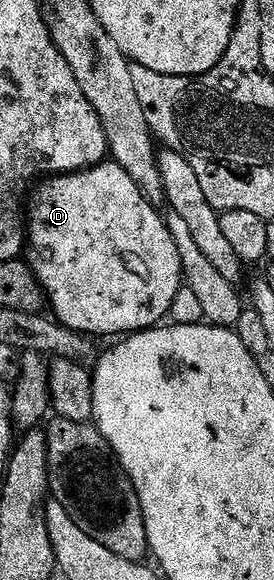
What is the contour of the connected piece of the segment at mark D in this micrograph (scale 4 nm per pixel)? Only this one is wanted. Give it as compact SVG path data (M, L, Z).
M104 161L95 164L94 167L85 167L82 171L69 171L65 175L44 178L34 188L29 199L29 222L25 227L25 259L30 263L37 281L43 286L46 302L55 310L53 315L58 322L69 329L81 332L82 335L126 337L136 331L145 331L149 327L162 324L170 316L173 297L177 297L180 287L184 286L183 266L177 253L177 245L167 228L166 218L155 211L158 211L156 204L145 198L137 181L133 181L133 177L129 177L129 173L125 173L125 169L121 169L121 165L114 161Z

